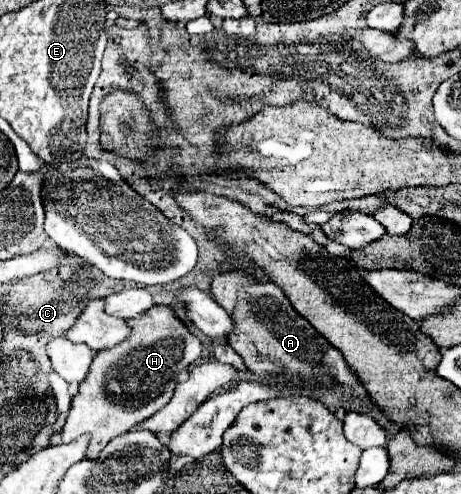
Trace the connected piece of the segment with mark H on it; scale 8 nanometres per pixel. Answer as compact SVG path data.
M157 305L139 319L127 319L133 333L111 349L95 355L87 379L73 397L69 417L63 427L63 443L89 435L85 459L95 459L117 435L131 431L137 423L155 415L173 397L179 373L201 355L201 341L175 315L171 305Z

